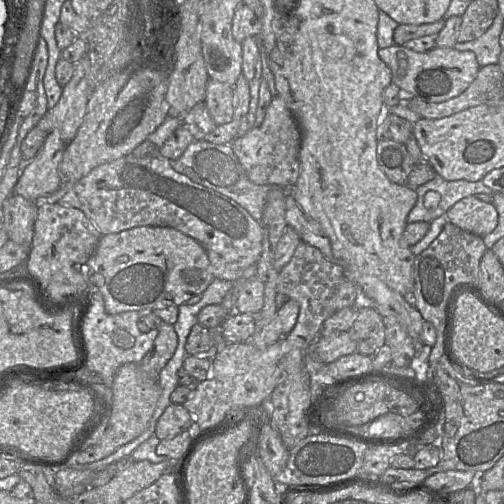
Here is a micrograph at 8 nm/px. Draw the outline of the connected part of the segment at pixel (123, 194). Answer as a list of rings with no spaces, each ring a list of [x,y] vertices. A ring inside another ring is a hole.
[[[129,154],[104,163],[74,183],[61,183],[47,200],[81,210],[101,235],[119,233],[140,226],[174,228],[203,246],[209,259],[210,272],[215,279],[235,281],[249,266],[256,264],[262,252],[263,232],[258,221],[229,197],[176,172],[171,166],[171,160],[161,155],[153,158],[136,158]]]

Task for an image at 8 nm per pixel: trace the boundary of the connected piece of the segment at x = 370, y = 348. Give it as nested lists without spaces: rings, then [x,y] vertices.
[[[371,305],[358,308],[358,315],[348,330],[351,338],[357,343],[357,352],[373,357],[385,344],[384,318]]]

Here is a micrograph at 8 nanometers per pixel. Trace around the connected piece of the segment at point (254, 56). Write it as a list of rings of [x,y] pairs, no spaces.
[[[247,37],[241,43],[243,63],[242,74],[250,86],[250,105],[247,118],[252,129],[255,125],[259,102],[259,89],[262,80],[262,62],[255,37]]]

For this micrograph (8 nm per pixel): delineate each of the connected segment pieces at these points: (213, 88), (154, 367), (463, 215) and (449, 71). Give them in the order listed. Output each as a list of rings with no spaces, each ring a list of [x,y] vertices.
[[[209,79],[204,102],[217,126],[233,120],[234,86]]]
[[[161,322],[158,335],[154,340],[151,349],[145,354],[140,368],[153,380],[158,381],[159,374],[163,367],[173,356],[177,347],[177,334],[173,325]]]
[[[468,196],[457,201],[445,215],[448,222],[480,237],[491,233],[498,224],[495,206],[475,196]]]
[[[393,44],[378,49],[379,57],[389,66],[392,82],[426,102],[443,102],[460,95],[474,81],[480,66],[473,51],[436,47],[416,52],[406,45]]]

